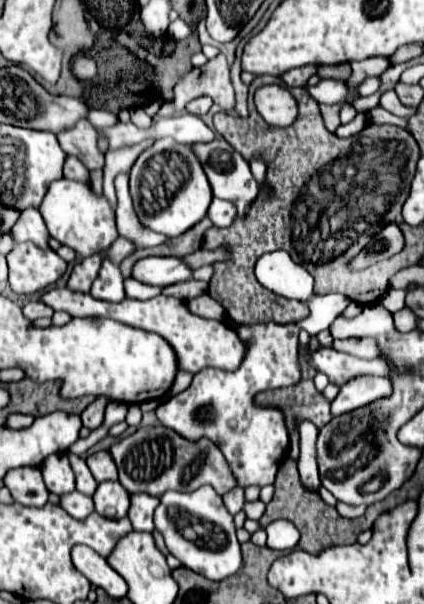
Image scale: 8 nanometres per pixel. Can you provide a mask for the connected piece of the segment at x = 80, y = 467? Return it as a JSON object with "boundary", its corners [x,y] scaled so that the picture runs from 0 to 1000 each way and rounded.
{"boundary":[[[160,750],[160,757],[165,757],[170,776],[175,776],[175,786],[179,786],[179,810],[184,810],[189,816],[217,823],[222,813],[226,813],[226,806],[231,806],[231,800],[222,796],[222,790],[217,790],[203,763],[198,763],[193,757],[170,753],[170,750]]]}

